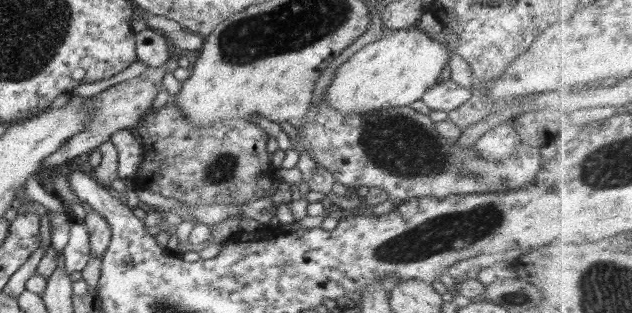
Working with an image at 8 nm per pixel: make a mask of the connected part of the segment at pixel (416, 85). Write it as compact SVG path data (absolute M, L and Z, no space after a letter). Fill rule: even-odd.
M418 28L395 31L358 50L335 71L327 95L327 104L342 116L366 116L367 111L390 111L393 107L410 106L440 82L441 70L453 55L445 43L428 36Z

